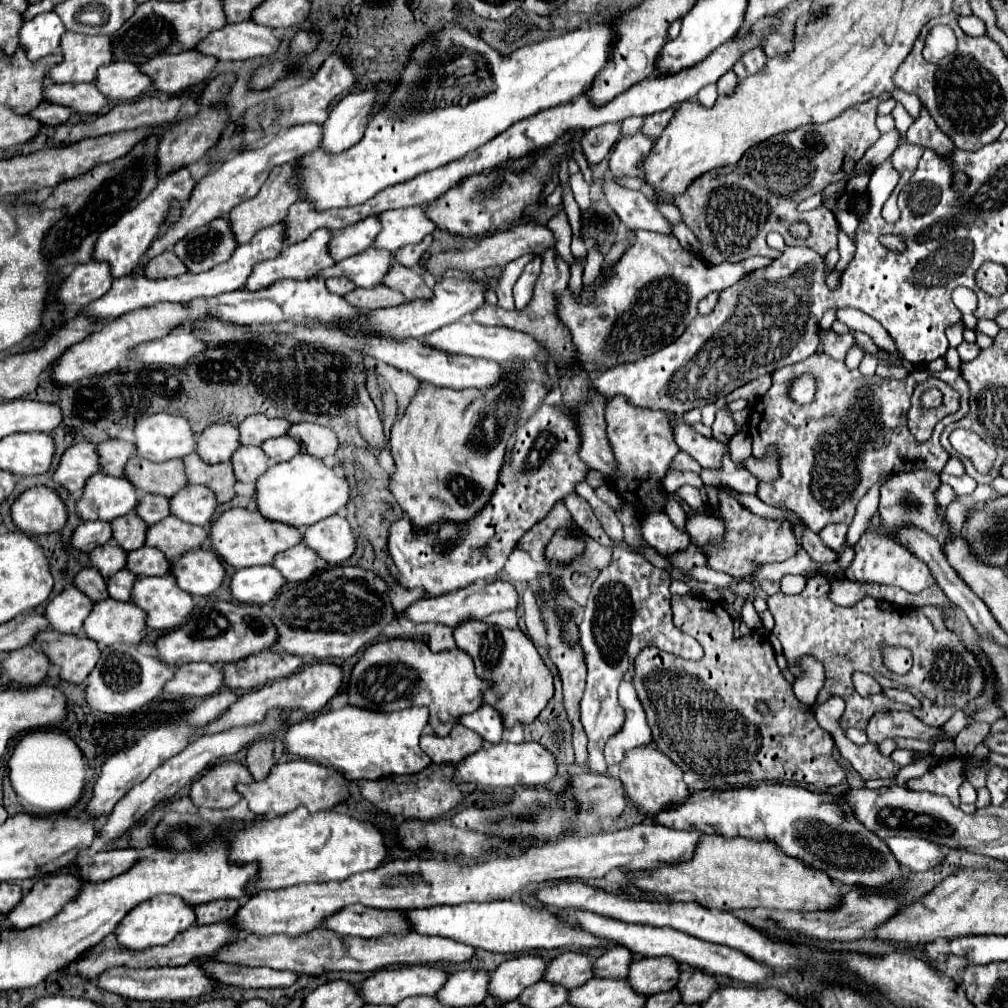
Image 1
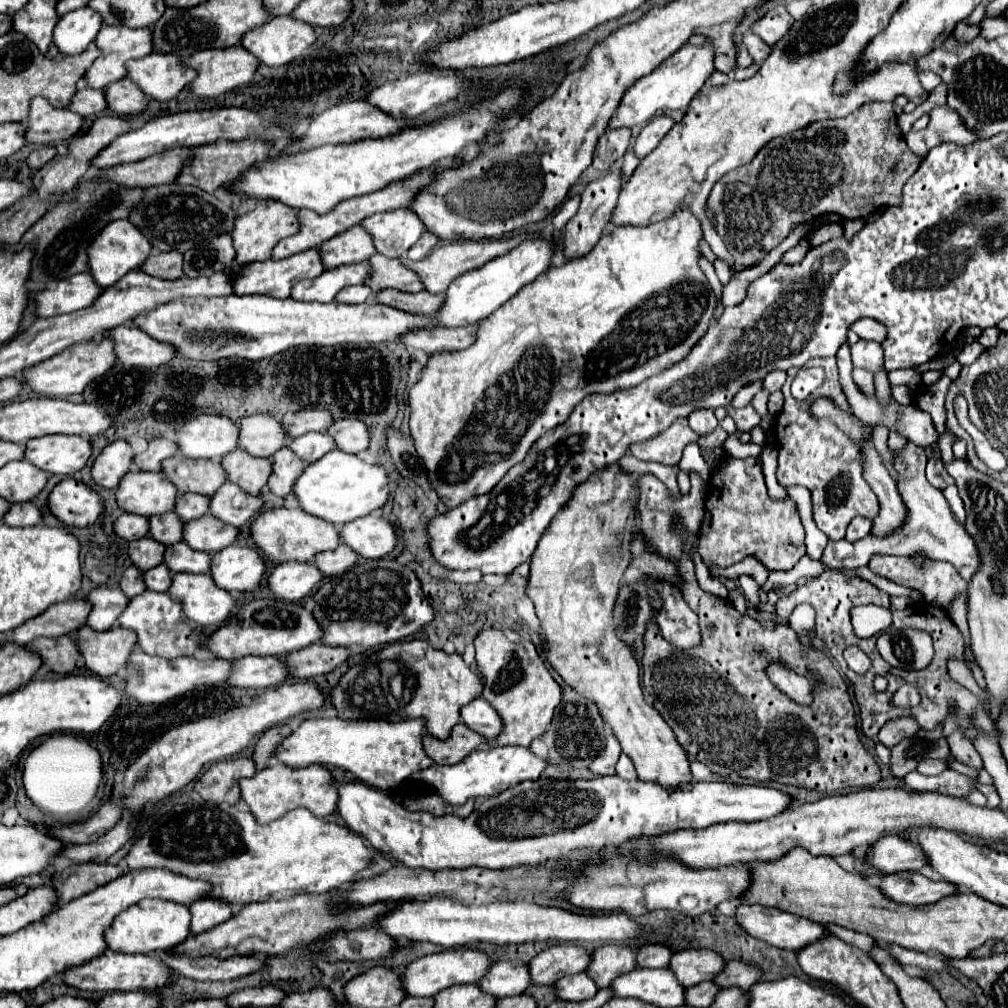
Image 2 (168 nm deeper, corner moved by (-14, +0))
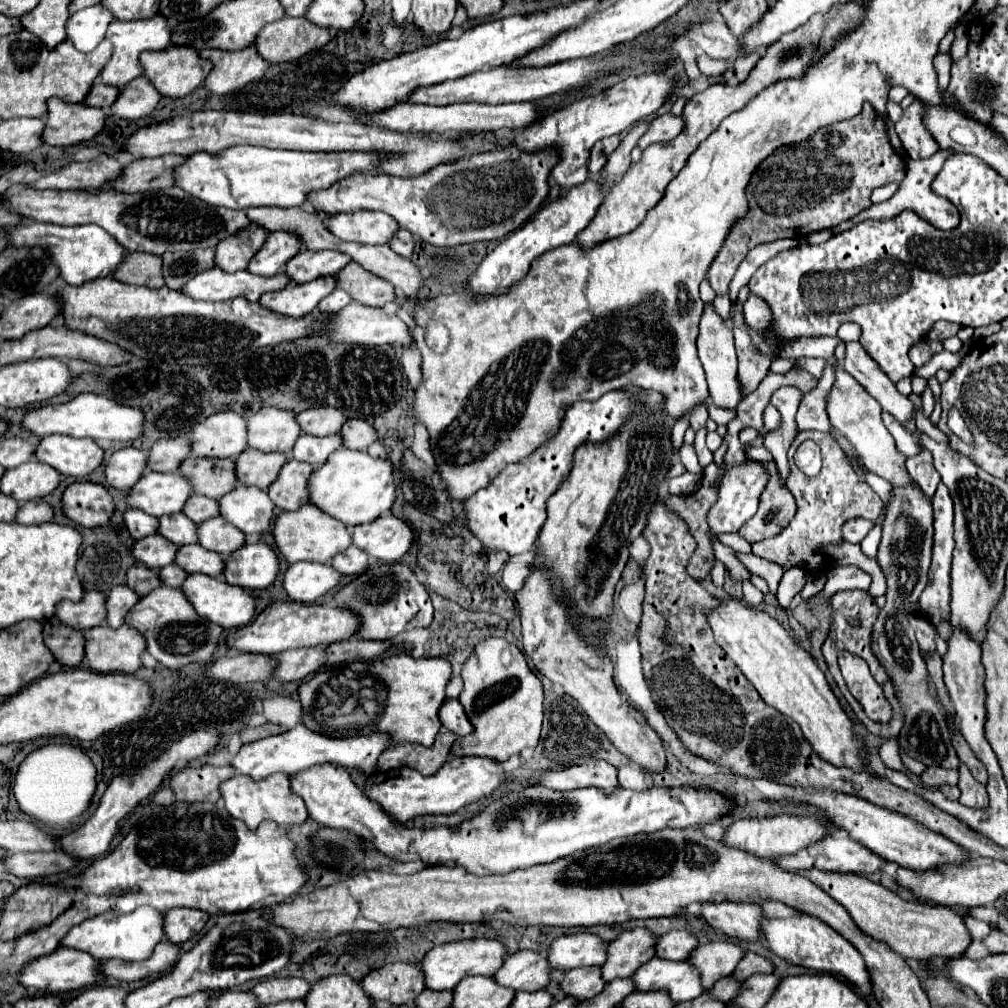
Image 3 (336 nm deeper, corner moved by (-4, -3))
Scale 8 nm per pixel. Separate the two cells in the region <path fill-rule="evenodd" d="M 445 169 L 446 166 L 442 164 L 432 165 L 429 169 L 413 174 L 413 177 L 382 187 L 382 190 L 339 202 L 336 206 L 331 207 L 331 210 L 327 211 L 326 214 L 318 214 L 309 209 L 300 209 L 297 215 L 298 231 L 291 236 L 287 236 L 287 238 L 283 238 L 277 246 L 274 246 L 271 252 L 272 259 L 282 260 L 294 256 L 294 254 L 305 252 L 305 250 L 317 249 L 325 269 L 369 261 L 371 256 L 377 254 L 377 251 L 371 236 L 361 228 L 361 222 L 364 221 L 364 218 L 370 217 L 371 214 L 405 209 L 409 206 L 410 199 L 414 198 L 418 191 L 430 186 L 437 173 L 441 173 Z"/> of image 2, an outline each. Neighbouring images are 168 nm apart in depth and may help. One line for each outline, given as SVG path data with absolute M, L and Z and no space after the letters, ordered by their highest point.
M442 164L432 165L429 169L418 171L417 174L413 174L413 177L409 177L398 182L382 187L382 190L377 190L370 194L358 196L355 198L346 199L346 201L339 202L336 206L331 207L331 210L326 214L318 214L314 210L300 209L297 215L299 229L296 233L287 238L283 238L281 242L278 242L277 246L272 249L271 257L274 260L282 260L305 252L305 250L317 249L321 247L323 242L327 242L330 238L337 236L337 234L345 232L349 228L355 225L361 225L364 218L370 217L371 214L386 213L386 211L405 209L409 206L410 199L414 198L418 191L423 190L430 186L437 173L445 170L446 166Z
M361 225L352 226L323 242L321 247L317 247L317 252L325 269L367 262L377 254L374 241Z

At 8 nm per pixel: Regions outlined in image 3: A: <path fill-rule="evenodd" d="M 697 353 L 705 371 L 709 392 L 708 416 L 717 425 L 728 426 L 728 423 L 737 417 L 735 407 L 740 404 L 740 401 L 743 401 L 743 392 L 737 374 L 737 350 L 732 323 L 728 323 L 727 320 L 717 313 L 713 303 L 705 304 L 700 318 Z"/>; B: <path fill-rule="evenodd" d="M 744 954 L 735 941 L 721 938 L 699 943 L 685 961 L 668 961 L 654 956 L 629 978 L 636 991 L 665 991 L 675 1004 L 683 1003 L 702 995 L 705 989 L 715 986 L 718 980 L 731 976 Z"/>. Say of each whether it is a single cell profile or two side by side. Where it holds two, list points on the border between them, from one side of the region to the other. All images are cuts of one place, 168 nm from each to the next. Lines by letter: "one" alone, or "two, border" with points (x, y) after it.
A: two, border (710, 401), (719, 406), (734, 409)
B: two, border (688, 960), (687, 962), (698, 974), (700, 983), (705, 988)

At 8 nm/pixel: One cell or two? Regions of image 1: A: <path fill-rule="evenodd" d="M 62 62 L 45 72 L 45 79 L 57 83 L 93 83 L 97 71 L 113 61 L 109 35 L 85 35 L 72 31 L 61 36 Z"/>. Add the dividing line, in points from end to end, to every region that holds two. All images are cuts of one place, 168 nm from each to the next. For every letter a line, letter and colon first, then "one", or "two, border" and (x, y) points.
A: one

